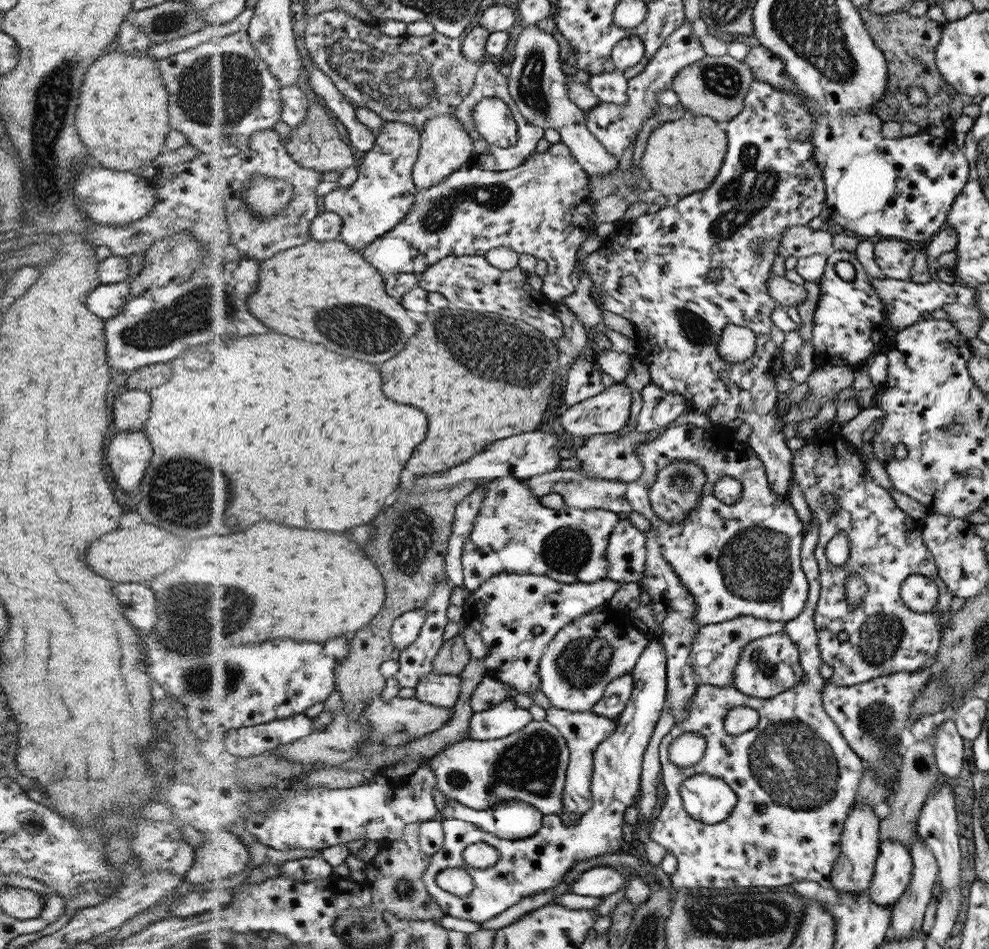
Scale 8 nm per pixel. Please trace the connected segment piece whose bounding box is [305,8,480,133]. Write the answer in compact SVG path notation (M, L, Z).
M336 8L336 11L324 12L316 17L307 15L307 20L305 43L313 60L334 80L349 101L355 106L375 110L385 121L404 122L423 133L430 119L454 115L464 97L475 87L480 64L470 62L463 55L460 38L452 38L438 31L430 36L389 36L380 30L377 23L359 20L344 8Z

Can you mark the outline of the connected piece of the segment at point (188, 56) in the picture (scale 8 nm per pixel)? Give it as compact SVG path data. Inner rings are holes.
M249 30L237 32L222 40L207 40L184 52L157 59L157 65L169 92L169 124L172 129L179 130L186 136L196 154L224 155L231 158L247 149L257 132L273 129L283 120L283 84L256 48Z

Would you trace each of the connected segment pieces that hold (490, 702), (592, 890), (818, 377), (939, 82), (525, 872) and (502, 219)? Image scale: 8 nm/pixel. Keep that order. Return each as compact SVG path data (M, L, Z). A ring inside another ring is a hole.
M489 675L484 678L483 684L476 688L470 699L471 709L475 713L488 710L508 700L515 702L519 707L522 705L525 709L529 708L531 702L531 696L522 695L510 684Z
M596 865L582 872L568 890L580 896L604 898L622 890L623 886L624 876L618 870L610 865Z
M819 365L806 380L809 395L801 405L783 411L786 422L802 422L816 417L822 406L838 396L841 390L852 386L854 382L853 367Z
M868 5L859 8L859 13L862 14L863 21L871 33L872 40L875 41L876 47L881 49L886 54L888 77L888 92L883 96L880 103L871 106L871 111L878 114L883 122L915 122L922 126L923 132L932 136L942 137L950 135L956 128L956 123L964 115L963 107L971 105L973 96L959 95L954 88L950 87L947 82L942 80L940 72L936 64L936 51L939 45L943 25L934 20L930 20L926 15L922 18L910 16L906 11L897 11L896 13L884 16L874 16L868 8ZM908 87L920 87L924 89L928 95L929 102L924 105L914 106L908 101Z
M658 638L645 647L631 675L633 689L630 701L614 720L615 731L600 743L592 756L591 796L594 802L590 810L582 814L574 825L565 826L557 814L545 814L543 827L535 835L520 840L506 840L484 832L471 822L442 818L447 834L445 845L440 852L433 855L425 880L446 915L482 925L520 902L522 898L555 888L578 862L606 853L622 852L622 825L625 822L626 810L635 806L638 801L643 756L650 746L667 701L667 653ZM475 842L484 842L496 848L499 859L494 866L477 869L464 861L462 852ZM449 868L463 868L473 878L475 887L467 898L460 898L440 888L438 875Z
M559 141L558 143L551 144L545 152L534 151L531 157L524 159L524 162L519 167L512 168L512 170L505 170L500 173L484 172L483 168L480 168L480 165L473 164L472 162L460 167L458 172L455 172L454 175L450 175L444 182L437 184L435 187L419 191L415 207L410 211L408 217L406 217L398 227L392 230L392 232L381 236L376 242L372 243L367 250L363 251L363 255L366 256L380 272L383 272L386 277L402 273L412 273L420 276L431 266L434 266L436 263L439 263L449 256L482 256L493 248L508 247L515 250L518 254L531 254L537 259L542 259L547 262L547 273L543 276L541 292L550 300L559 301L561 298L570 296L570 294L575 291L576 284L572 282L570 276L572 276L572 272L574 272L574 268L577 264L580 244L586 240L588 233L595 229L593 208L597 200L598 196L594 193L594 189L591 188L590 176L587 174L587 171L583 168L583 165L575 159L571 149L562 141Z

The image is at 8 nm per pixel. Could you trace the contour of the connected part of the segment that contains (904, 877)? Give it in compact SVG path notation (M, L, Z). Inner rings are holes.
M881 840L874 874L867 888L870 900L880 908L892 908L911 884L914 858L898 841Z

